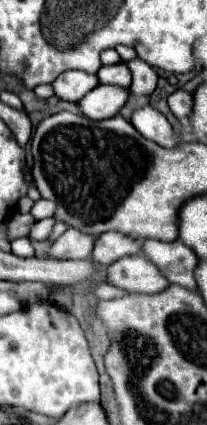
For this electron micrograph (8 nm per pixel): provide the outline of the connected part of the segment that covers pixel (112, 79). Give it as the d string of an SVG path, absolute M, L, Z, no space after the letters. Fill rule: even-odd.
M118 63L112 67L102 67L98 71L98 81L100 85L116 85L116 87L130 87L132 75L128 75L126 63Z

